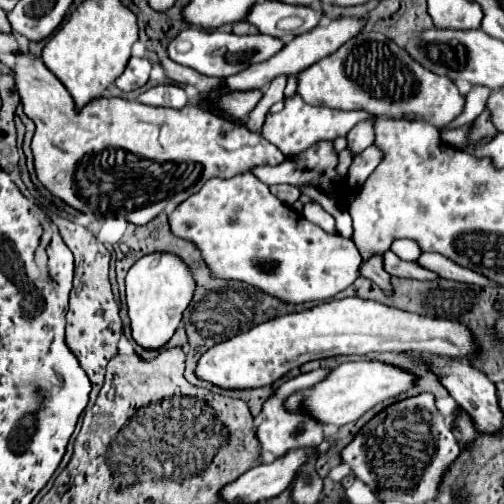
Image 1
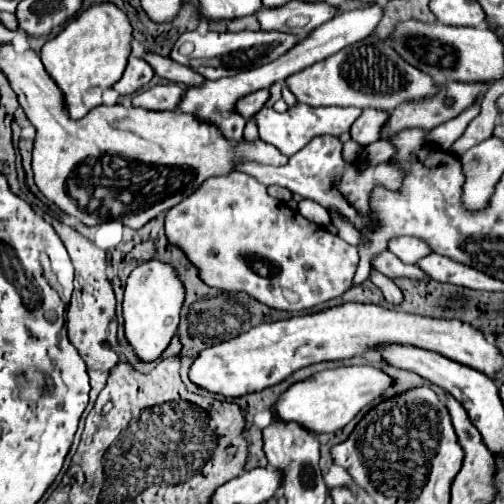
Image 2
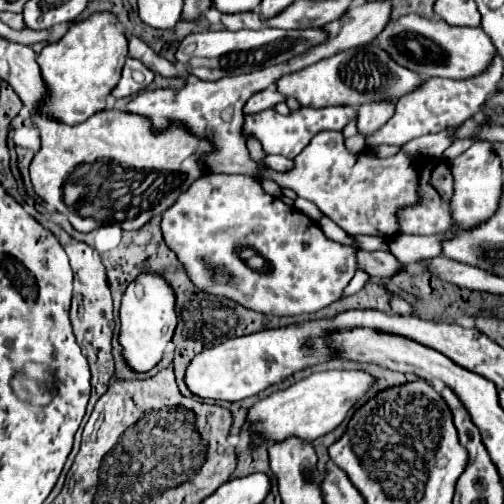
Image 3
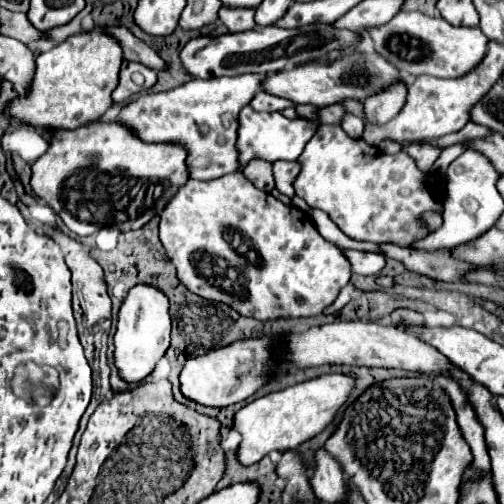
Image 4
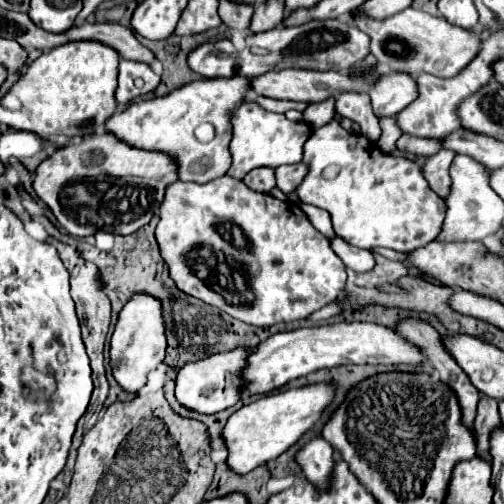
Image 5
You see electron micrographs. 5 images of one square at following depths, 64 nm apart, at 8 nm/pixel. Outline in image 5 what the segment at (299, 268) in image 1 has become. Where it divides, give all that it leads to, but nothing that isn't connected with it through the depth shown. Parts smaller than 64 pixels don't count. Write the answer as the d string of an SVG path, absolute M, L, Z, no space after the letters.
M222 176L216 178L212 182L206 184L196 184L196 182L176 182L168 186L168 192L164 194L164 200L160 204L160 222L156 226L156 240L158 240L158 248L160 248L160 256L162 260L168 264L170 276L176 284L176 288L180 288L184 294L190 294L214 308L218 308L220 312L226 312L228 316L242 320L244 324L250 326L258 326L258 328L266 328L266 326L274 326L280 322L294 322L294 320L302 320L308 318L312 312L324 308L326 304L330 304L332 300L336 300L342 292L344 292L344 284L346 284L346 268L344 262L332 252L328 238L324 238L308 220L308 216L294 204L294 202L282 202L270 194L260 194L250 190L242 180L230 178L230 176Z

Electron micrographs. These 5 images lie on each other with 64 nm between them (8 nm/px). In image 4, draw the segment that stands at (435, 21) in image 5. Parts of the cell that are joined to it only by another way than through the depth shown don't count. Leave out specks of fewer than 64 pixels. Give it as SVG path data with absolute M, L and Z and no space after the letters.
M398 12L388 24L368 28L368 36L374 42L374 48L384 56L400 74L420 76L430 74L438 78L458 78L468 74L486 54L486 36L480 28L456 28L444 18L424 16L420 12Z

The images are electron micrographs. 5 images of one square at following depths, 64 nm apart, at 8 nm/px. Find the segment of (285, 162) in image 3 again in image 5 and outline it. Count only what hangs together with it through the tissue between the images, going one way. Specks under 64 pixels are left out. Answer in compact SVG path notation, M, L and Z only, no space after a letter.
M300 162L300 164L290 164L290 166L280 166L276 168L276 182L278 182L278 188L284 192L284 194L290 194L298 188L300 180L304 180L308 168Z

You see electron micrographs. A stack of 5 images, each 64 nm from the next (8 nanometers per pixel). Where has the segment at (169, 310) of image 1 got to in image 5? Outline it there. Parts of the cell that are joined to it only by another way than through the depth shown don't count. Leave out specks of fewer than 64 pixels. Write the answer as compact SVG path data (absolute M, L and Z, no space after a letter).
M148 294L132 296L132 300L122 308L110 338L110 368L114 380L124 392L138 392L146 384L148 372L156 370L156 366L164 360L164 350L166 336L160 302Z

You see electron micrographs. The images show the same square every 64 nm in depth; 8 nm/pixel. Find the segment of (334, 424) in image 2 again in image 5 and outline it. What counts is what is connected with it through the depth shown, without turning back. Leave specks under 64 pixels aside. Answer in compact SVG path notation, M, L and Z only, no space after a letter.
M324 382L324 384L304 386L304 388L286 390L278 394L268 394L236 410L228 418L222 430L222 440L228 450L228 458L226 458L228 470L238 476L244 476L250 470L286 452L294 442L298 442L298 438L304 432L308 432L316 424L322 410L332 402L332 398L334 398L334 388Z

